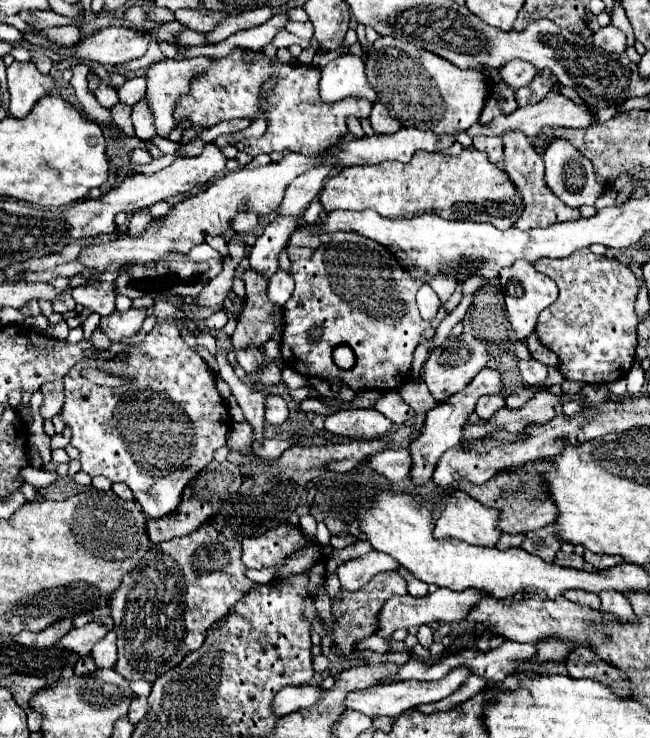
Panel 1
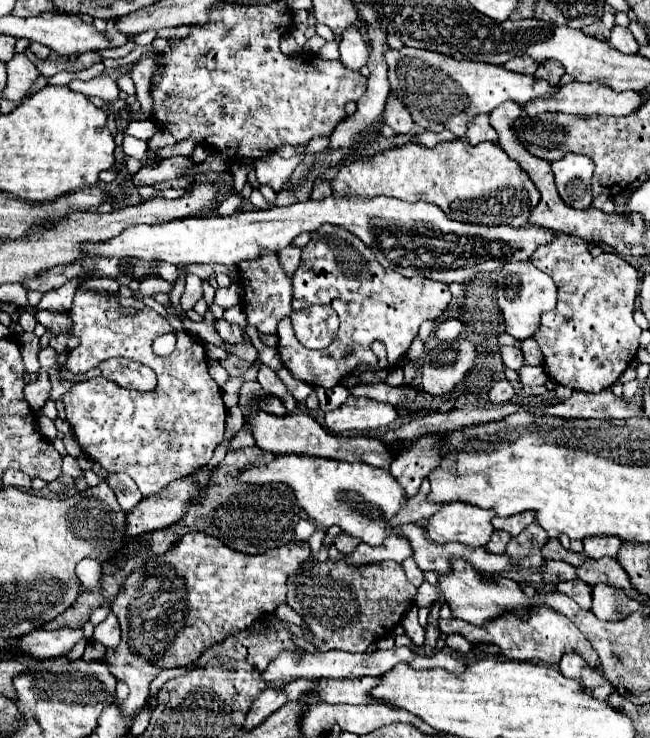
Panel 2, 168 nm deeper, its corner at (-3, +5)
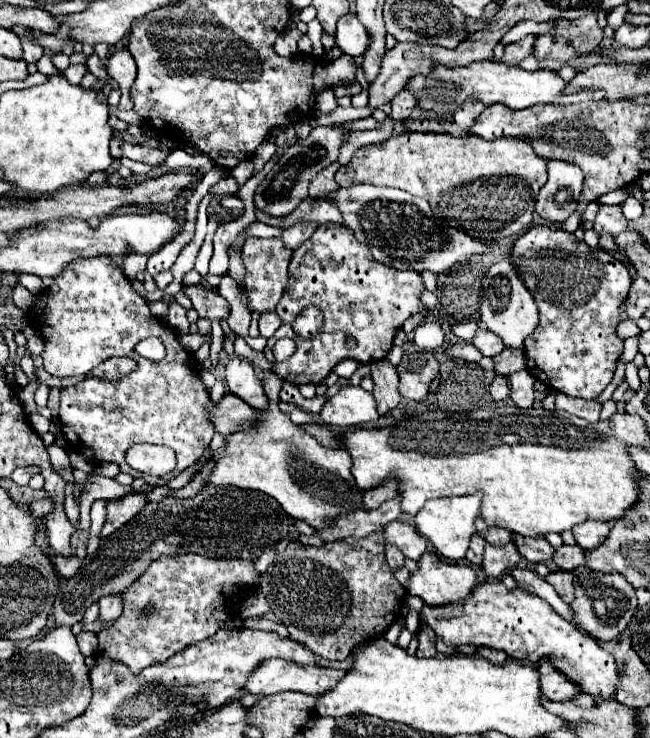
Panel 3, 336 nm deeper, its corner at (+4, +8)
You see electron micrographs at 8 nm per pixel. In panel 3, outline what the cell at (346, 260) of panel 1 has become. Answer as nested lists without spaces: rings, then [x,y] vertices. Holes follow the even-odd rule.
[[[320,224],[314,234],[294,250],[288,278],[288,288],[276,306],[282,326],[272,338],[268,338],[264,356],[272,364],[274,374],[296,386],[322,384],[332,368],[346,358],[362,364],[384,360],[402,324],[414,312],[426,310],[420,302],[420,294],[424,290],[420,274],[388,268],[388,264],[374,260],[372,252],[368,252],[368,248],[364,248],[364,244],[360,244],[352,236],[352,230],[344,228],[344,224]],[[306,306],[318,306],[324,312],[324,326],[312,340],[300,338],[292,328],[296,316]],[[284,336],[296,342],[296,352],[288,360],[276,362],[272,346]],[[348,336],[356,340],[356,348],[346,348]]]

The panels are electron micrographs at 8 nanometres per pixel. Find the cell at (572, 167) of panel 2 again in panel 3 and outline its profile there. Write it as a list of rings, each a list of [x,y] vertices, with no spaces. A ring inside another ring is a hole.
[[[550,160],[548,182],[540,188],[536,198],[538,216],[552,224],[564,222],[578,206],[582,178],[582,170],[576,164]]]

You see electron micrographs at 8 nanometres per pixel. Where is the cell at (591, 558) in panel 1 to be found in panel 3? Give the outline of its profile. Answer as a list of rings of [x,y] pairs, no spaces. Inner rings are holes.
[[[586,520],[584,524],[578,524],[576,528],[572,528],[572,534],[578,546],[584,550],[596,548],[596,544],[602,544],[608,532],[610,532],[610,524],[604,524],[600,520]]]

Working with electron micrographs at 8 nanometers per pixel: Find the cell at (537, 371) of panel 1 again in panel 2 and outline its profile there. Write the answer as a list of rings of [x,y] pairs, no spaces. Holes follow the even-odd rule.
[[[501,347],[499,351],[503,355],[505,367],[509,367],[513,371],[523,367],[523,351],[521,351],[521,347]]]

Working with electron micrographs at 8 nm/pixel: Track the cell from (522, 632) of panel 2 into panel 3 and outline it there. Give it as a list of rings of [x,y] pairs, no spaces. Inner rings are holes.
[[[498,580],[484,582],[476,588],[476,596],[470,594],[468,600],[464,600],[464,604],[444,604],[444,608],[424,606],[420,610],[420,620],[426,626],[430,626],[446,646],[462,646],[462,644],[488,646],[488,648],[504,650],[510,658],[530,660],[530,662],[538,662],[538,660],[550,656],[550,662],[558,672],[562,672],[574,684],[580,684],[580,692],[592,694],[592,696],[606,696],[604,700],[610,700],[616,696],[618,666],[614,662],[614,656],[610,652],[604,652],[596,640],[592,640],[588,634],[576,630],[574,624],[570,624],[558,612],[554,612],[554,608],[546,600],[542,600],[536,594],[530,594],[522,588],[506,588]]]

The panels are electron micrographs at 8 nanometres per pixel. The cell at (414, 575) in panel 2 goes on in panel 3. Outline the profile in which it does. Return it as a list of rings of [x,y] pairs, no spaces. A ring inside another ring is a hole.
[[[386,544],[386,550],[384,550],[384,554],[386,554],[386,562],[392,566],[392,568],[398,568],[398,566],[404,566],[404,554],[396,548],[396,546],[392,546],[392,544]]]

